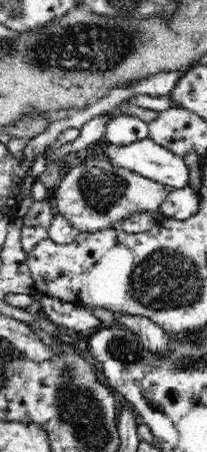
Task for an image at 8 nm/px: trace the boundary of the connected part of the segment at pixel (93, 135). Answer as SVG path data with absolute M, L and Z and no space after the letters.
M109 112L95 116L92 120L88 120L79 129L79 135L74 141L61 143L61 147L56 149L51 155L50 160L62 161L64 155L70 152L76 152L81 159L85 159L88 148L92 143L105 136L106 124L110 120Z

